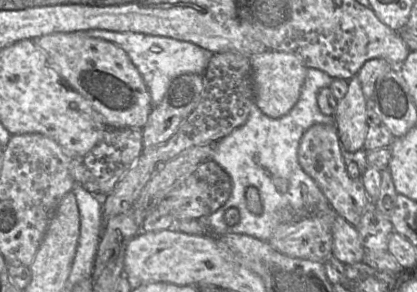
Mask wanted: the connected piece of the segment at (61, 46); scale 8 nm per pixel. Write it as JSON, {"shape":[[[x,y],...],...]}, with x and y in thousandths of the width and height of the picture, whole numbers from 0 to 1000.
{"shape":[[[201,106],[132,110],[74,134],[134,223],[175,305],[204,332],[261,435],[341,442],[365,380],[355,301],[312,205],[283,154],[209,120]]]}

